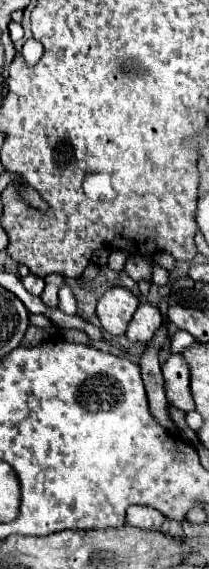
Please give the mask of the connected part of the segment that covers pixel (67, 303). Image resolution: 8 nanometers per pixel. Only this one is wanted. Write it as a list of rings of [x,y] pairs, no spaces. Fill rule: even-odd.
[[[64,285],[59,290],[58,296],[59,296],[58,308],[68,315],[75,315],[77,311],[77,305],[75,298],[72,297],[74,295],[71,289],[67,285]]]

